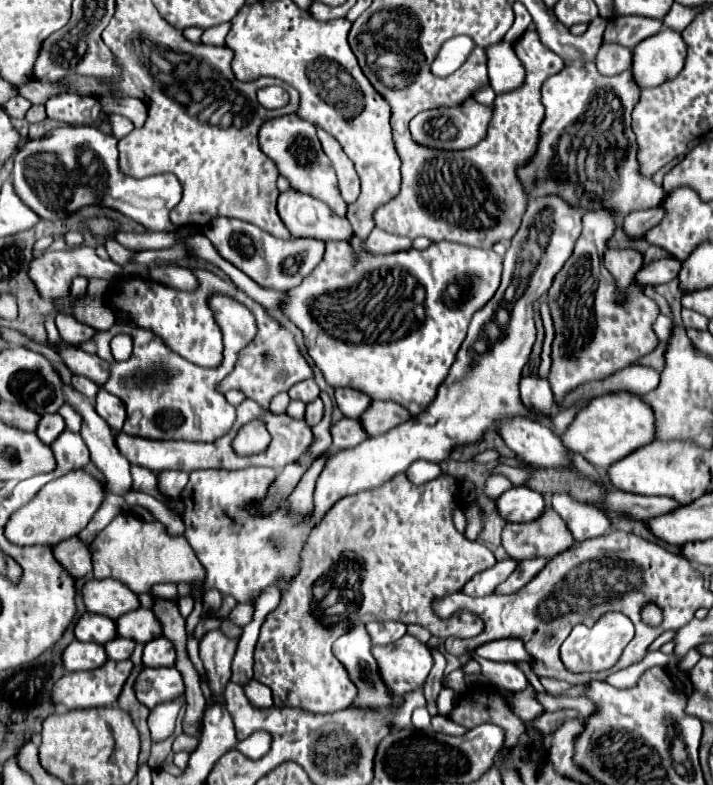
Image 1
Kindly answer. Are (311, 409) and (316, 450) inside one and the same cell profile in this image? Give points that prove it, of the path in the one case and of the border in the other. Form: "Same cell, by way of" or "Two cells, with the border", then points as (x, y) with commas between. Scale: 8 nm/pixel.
Two cells, with the border (311, 427), (317, 426), (321, 422), (321, 419), (323, 418), (323, 399)

